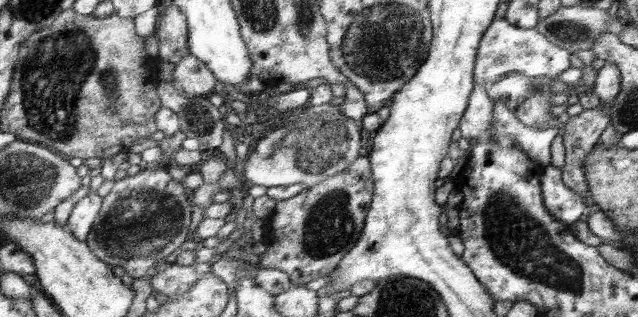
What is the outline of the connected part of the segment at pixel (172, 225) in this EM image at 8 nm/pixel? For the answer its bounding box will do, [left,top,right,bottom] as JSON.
[85,165,191,278]

